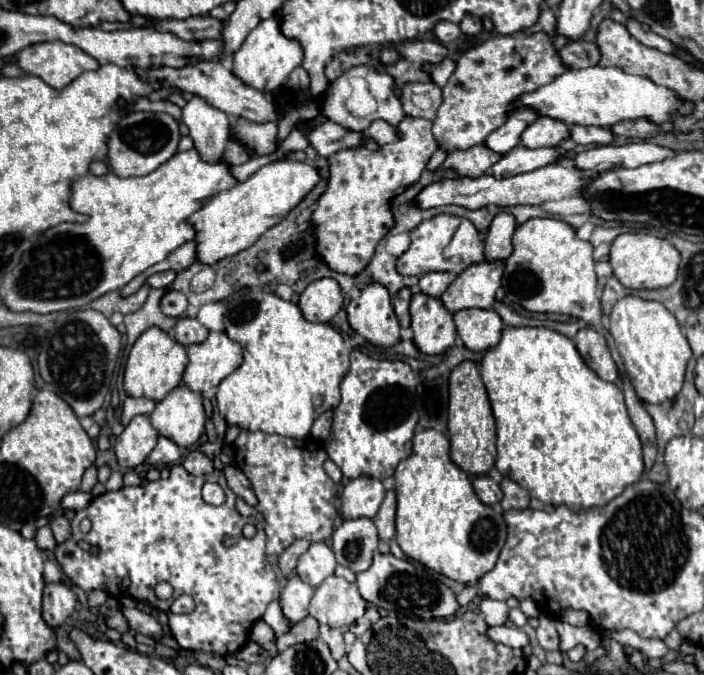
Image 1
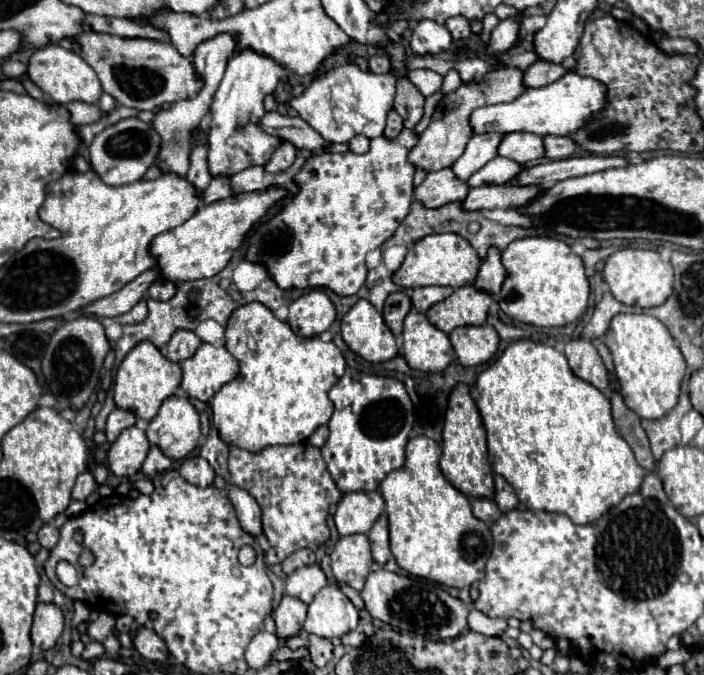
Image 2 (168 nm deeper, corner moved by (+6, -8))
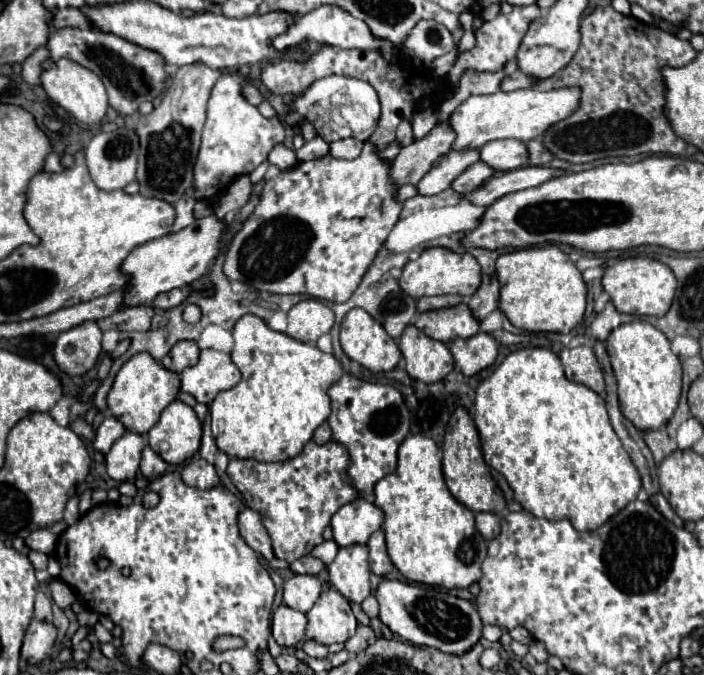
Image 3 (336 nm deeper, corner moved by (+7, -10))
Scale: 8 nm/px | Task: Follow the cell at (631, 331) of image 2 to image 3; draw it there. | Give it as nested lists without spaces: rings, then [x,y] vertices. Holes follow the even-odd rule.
[[[636,320],[612,330],[606,350],[618,382],[618,400],[624,418],[638,430],[658,430],[672,418],[682,392],[682,364],[670,350],[668,338],[652,324]]]

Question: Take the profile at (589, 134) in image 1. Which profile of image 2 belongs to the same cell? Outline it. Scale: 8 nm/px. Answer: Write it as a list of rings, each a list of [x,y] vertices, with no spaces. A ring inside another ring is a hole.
[[[545,136],[545,156],[551,160],[561,160],[561,158],[569,158],[571,154],[575,154],[579,148],[577,144],[573,144],[571,136]]]

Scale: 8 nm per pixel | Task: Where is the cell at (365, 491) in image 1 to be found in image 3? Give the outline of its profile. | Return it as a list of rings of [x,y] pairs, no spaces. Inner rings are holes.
[[[358,498],[346,506],[342,506],[332,518],[334,542],[338,546],[366,544],[370,534],[380,530],[384,522],[384,514],[374,504]]]

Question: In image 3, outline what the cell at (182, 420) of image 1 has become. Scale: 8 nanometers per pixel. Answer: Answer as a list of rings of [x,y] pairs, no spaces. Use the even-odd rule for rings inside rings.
[[[174,400],[148,432],[148,438],[150,448],[168,464],[182,464],[200,448],[202,424],[188,404]]]

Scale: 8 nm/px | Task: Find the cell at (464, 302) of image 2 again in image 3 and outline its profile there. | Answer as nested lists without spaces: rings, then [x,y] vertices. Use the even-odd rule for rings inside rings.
[[[466,304],[424,312],[418,316],[414,326],[422,330],[428,338],[444,344],[456,338],[470,338],[480,330],[480,322],[472,316]]]

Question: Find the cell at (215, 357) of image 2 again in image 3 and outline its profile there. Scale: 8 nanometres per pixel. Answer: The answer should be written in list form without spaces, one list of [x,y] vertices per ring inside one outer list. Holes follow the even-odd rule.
[[[202,350],[198,364],[186,368],[180,378],[184,392],[192,394],[202,404],[210,404],[218,392],[236,386],[242,374],[228,354]]]

